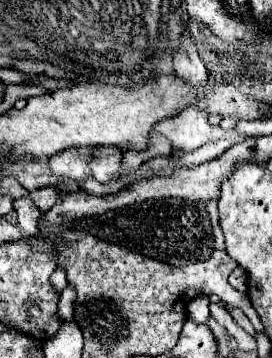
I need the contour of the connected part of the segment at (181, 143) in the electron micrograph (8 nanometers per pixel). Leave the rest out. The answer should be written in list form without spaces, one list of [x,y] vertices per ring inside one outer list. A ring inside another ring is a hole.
[[[188,107],[182,113],[156,123],[154,131],[166,137],[178,151],[194,151],[208,141],[228,139],[224,135],[226,131],[220,127],[210,127],[206,113],[196,107]]]

